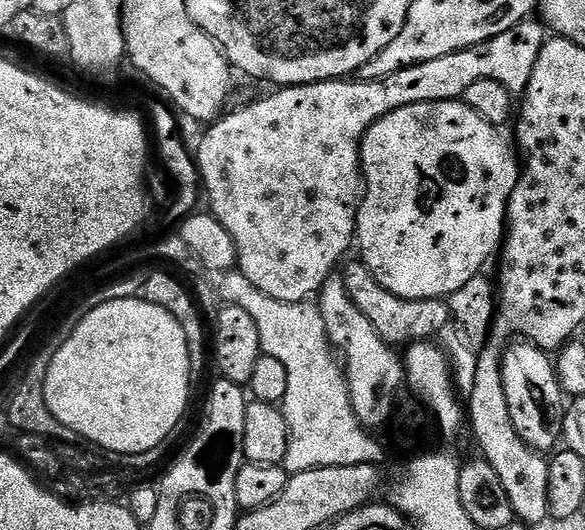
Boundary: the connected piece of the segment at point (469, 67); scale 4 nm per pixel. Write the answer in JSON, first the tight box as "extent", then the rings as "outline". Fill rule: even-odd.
{"extent":[195,18,547,304],"outline":[[[530,18],[511,26],[503,34],[491,38],[482,44],[476,44],[470,48],[464,48],[458,52],[447,54],[443,58],[435,58],[431,62],[419,62],[415,66],[407,66],[395,74],[391,74],[385,80],[363,80],[360,78],[338,78],[336,80],[320,80],[318,84],[294,84],[292,86],[281,86],[270,96],[257,100],[254,104],[245,104],[234,112],[226,111],[216,122],[210,123],[201,140],[201,145],[195,148],[195,159],[200,183],[203,192],[209,195],[208,211],[227,229],[227,234],[235,238],[235,250],[237,251],[237,262],[239,271],[247,279],[259,286],[263,294],[275,298],[279,302],[291,302],[300,304],[316,297],[320,293],[323,282],[327,282],[329,276],[338,271],[339,265],[346,259],[345,251],[355,244],[357,234],[357,207],[361,205],[363,195],[363,173],[361,170],[361,139],[367,134],[367,130],[375,122],[379,122],[387,114],[399,110],[403,106],[412,104],[426,104],[442,99],[443,94],[464,94],[467,86],[471,86],[480,80],[494,80],[499,82],[514,98],[525,95],[527,82],[531,82],[531,70],[535,70],[535,62],[539,58],[539,50],[543,50],[547,39],[547,29],[540,19]]]}

